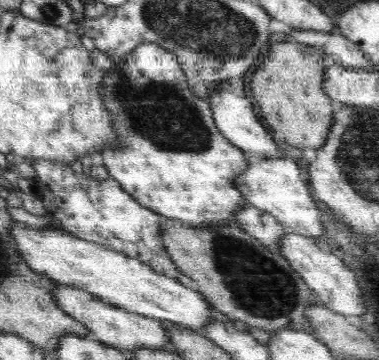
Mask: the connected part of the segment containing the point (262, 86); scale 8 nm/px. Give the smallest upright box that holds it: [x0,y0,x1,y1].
[251,40,335,149]

